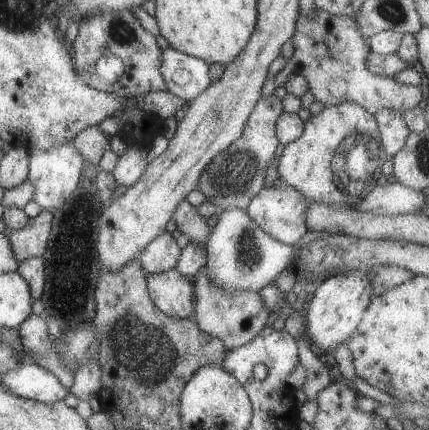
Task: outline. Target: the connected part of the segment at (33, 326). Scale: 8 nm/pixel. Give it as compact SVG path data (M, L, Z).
M31 313L27 319L18 323L16 330L29 359L33 363L37 361L37 365L49 370L68 391L68 387L72 385L73 374L66 370L56 355L45 321Z

